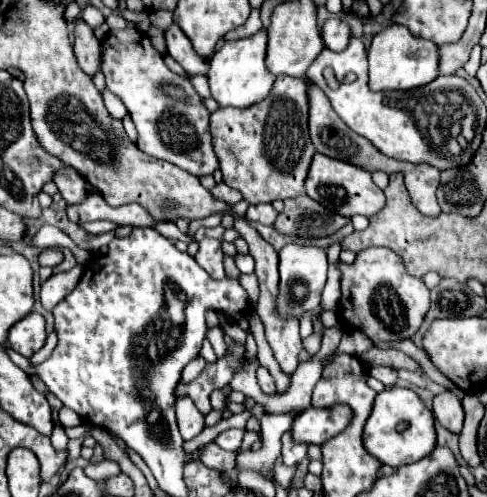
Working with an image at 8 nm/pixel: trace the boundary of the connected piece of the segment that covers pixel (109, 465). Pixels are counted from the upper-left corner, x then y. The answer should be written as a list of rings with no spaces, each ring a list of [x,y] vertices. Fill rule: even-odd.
[[[104,459],[104,461],[100,461],[100,463],[90,463],[88,467],[84,467],[84,473],[86,473],[90,479],[94,479],[94,481],[104,481],[104,479],[110,479],[110,477],[118,475],[118,473],[120,473],[120,467],[118,467],[116,461]]]

